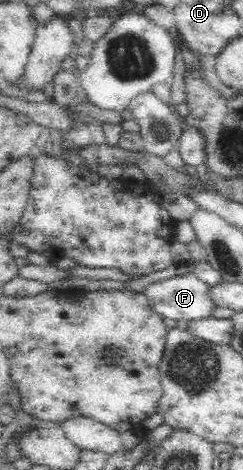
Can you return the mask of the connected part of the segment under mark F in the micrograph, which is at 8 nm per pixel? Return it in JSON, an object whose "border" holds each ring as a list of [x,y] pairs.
{"border":[[[193,273],[174,276],[160,281],[153,281],[143,292],[152,310],[163,318],[171,318],[182,324],[189,321],[209,319],[215,315],[217,304],[212,295],[212,286],[199,279]]]}

